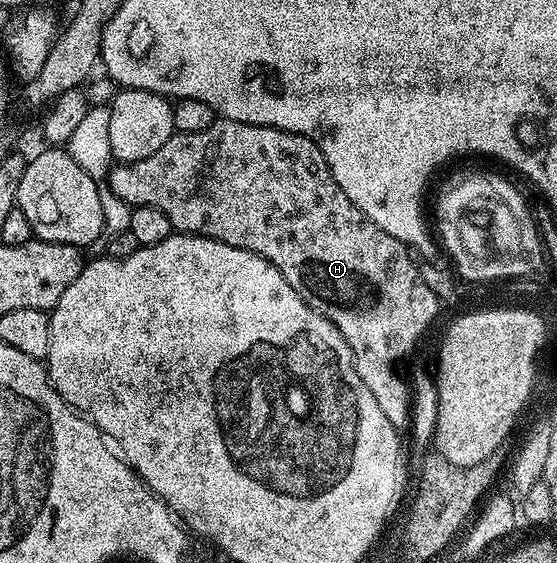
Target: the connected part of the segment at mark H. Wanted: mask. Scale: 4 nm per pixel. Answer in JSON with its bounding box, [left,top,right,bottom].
[108,118,440,430]

